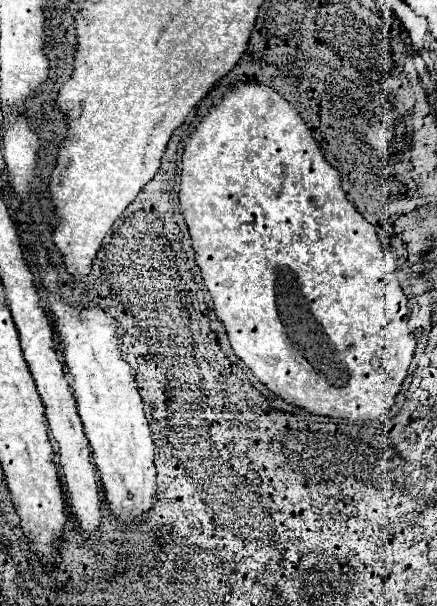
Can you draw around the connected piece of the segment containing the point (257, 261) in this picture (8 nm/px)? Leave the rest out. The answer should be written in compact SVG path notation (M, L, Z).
M237 84L235 88L231 88L221 104L217 104L201 120L185 146L179 202L191 232L191 246L197 254L197 264L203 270L205 284L213 296L213 310L225 324L231 348L247 364L247 368L253 370L255 378L289 404L305 408L307 412L351 422L381 420L385 416L385 410L395 404L395 396L407 376L407 368L415 352L415 340L411 338L411 332L407 328L405 294L401 292L401 286L397 282L393 258L385 256L375 228L347 200L341 188L341 174L325 160L319 144L301 120L299 112L291 108L291 104L281 94L267 86Z

